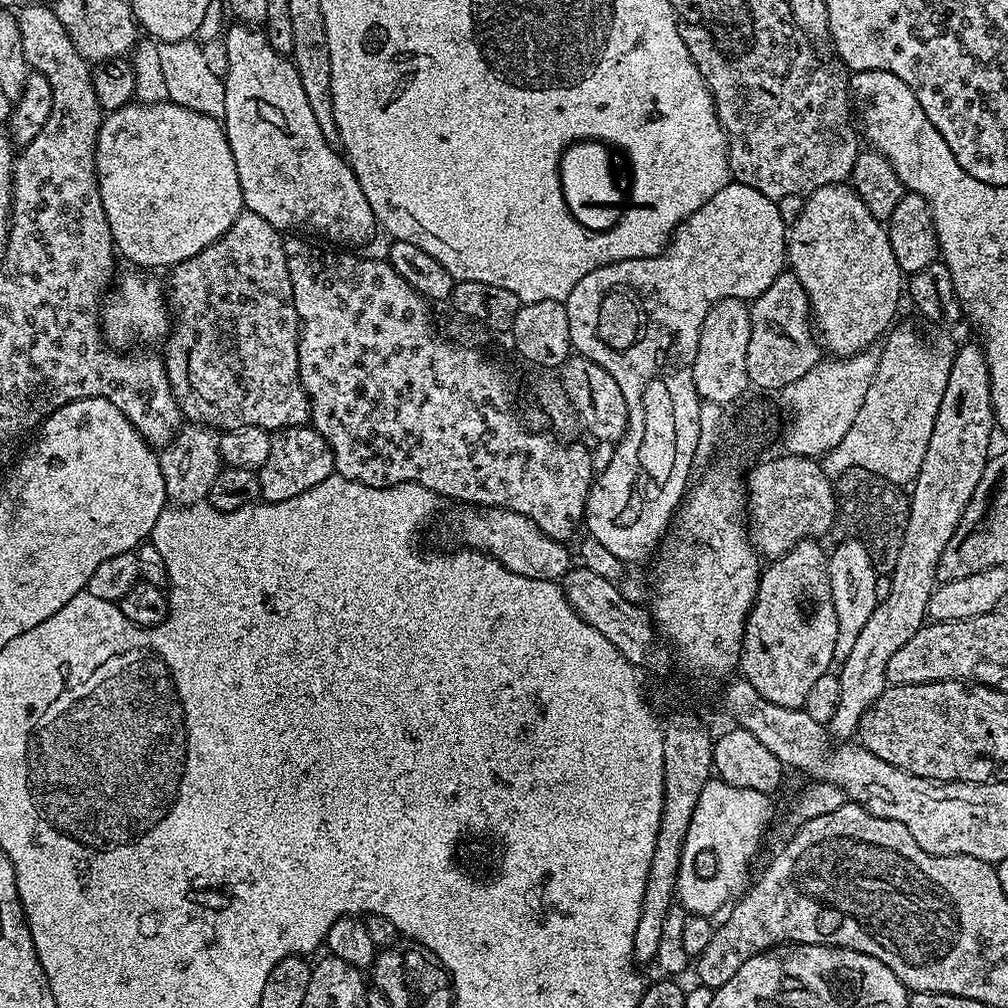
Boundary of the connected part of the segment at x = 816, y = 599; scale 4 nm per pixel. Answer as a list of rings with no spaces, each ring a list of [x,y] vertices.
[[[815,539],[803,540],[795,544],[785,556],[775,557],[769,563],[772,565],[769,568],[767,565],[761,571],[760,585],[756,591],[756,601],[753,602],[752,608],[748,611],[748,621],[744,627],[744,641],[740,651],[739,671],[742,673],[743,679],[748,680],[750,686],[754,686],[754,690],[758,690],[758,694],[762,694],[762,698],[766,698],[766,702],[774,702],[774,706],[803,708],[806,702],[806,694],[810,694],[814,682],[818,682],[818,678],[822,678],[822,674],[829,672],[834,664],[834,642],[838,642],[838,614],[834,614],[834,594],[832,593],[830,574],[828,573],[829,553],[827,551],[823,552],[816,544],[819,543]]]

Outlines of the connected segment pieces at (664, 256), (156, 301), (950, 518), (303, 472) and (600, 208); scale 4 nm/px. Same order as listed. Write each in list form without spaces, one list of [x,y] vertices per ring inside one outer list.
[[[729,182],[722,190],[718,190],[718,194],[714,194],[714,198],[710,198],[710,202],[697,207],[696,212],[690,214],[685,223],[676,227],[676,231],[672,233],[667,246],[660,255],[630,258],[626,262],[614,262],[602,266],[598,270],[590,270],[590,274],[586,274],[586,278],[582,278],[582,282],[578,282],[574,286],[574,290],[570,290],[564,305],[566,306],[566,318],[570,318],[570,342],[573,349],[579,355],[590,358],[590,362],[598,362],[598,366],[602,366],[602,370],[610,373],[618,382],[618,386],[622,386],[622,398],[626,398],[628,428],[624,431],[623,438],[611,449],[611,452],[613,452],[612,457],[608,460],[608,465],[601,472],[599,469],[593,486],[588,491],[583,522],[586,532],[588,528],[589,534],[614,559],[625,560],[628,566],[636,566],[639,560],[646,559],[652,551],[653,555],[661,547],[662,541],[665,539],[664,531],[667,528],[669,531],[670,525],[673,523],[674,517],[689,491],[690,479],[688,480],[688,475],[692,472],[692,466],[694,467],[697,463],[695,450],[698,449],[699,408],[701,404],[700,396],[696,393],[696,387],[694,386],[694,358],[698,354],[698,338],[702,330],[702,322],[706,322],[706,314],[715,304],[726,298],[734,298],[745,302],[755,300],[766,290],[766,286],[770,286],[770,282],[774,282],[774,278],[778,278],[780,273],[785,271],[785,268],[786,225],[782,214],[778,214],[776,201],[758,194],[758,190],[754,190],[750,186]]]
[[[148,270],[121,271],[115,277],[110,291],[102,301],[102,335],[116,350],[128,350],[135,340],[152,346],[155,340],[163,341],[170,331],[170,305],[166,284],[159,275]]]
[[[979,343],[964,344],[961,348],[955,349],[950,366],[950,378],[946,378],[946,391],[942,394],[942,406],[938,406],[938,418],[934,418],[934,430],[930,430],[930,446],[926,446],[926,458],[922,458],[922,470],[918,470],[916,479],[910,485],[906,534],[902,538],[898,566],[894,566],[894,570],[890,573],[890,595],[878,601],[874,614],[870,614],[866,626],[862,626],[861,632],[858,633],[858,639],[850,649],[850,654],[846,654],[846,658],[838,664],[840,677],[838,710],[834,710],[834,718],[826,726],[837,741],[851,741],[859,733],[860,723],[866,710],[870,710],[870,706],[874,706],[874,702],[882,695],[885,688],[889,687],[886,678],[886,662],[890,662],[894,650],[898,650],[905,642],[910,642],[910,638],[914,638],[914,634],[918,634],[918,630],[924,627],[932,590],[938,583],[940,558],[946,550],[946,542],[950,542],[978,486],[978,478],[982,478],[982,470],[986,470],[992,432],[994,433],[994,417],[990,374],[984,350]]]
[[[311,426],[299,428],[281,428],[272,432],[270,455],[259,468],[260,500],[273,504],[298,498],[306,490],[318,486],[318,482],[326,482],[326,478],[334,475],[336,463],[330,446]]]
[[[578,140],[566,148],[560,158],[560,185],[564,200],[572,212],[573,220],[589,232],[605,232],[607,228],[613,228],[620,221],[622,205],[626,200],[625,189],[624,192],[620,189],[612,173],[611,154],[609,145],[599,140]]]

